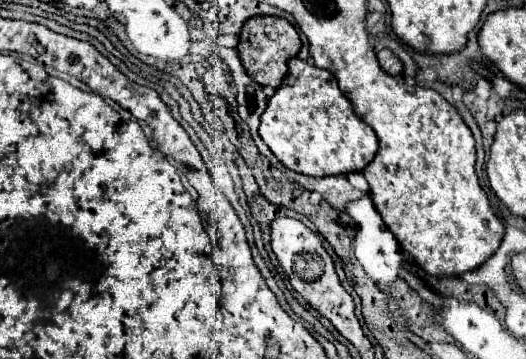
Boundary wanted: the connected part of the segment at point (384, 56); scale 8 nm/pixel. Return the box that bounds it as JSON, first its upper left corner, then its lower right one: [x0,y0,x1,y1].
[378,48,402,76]

